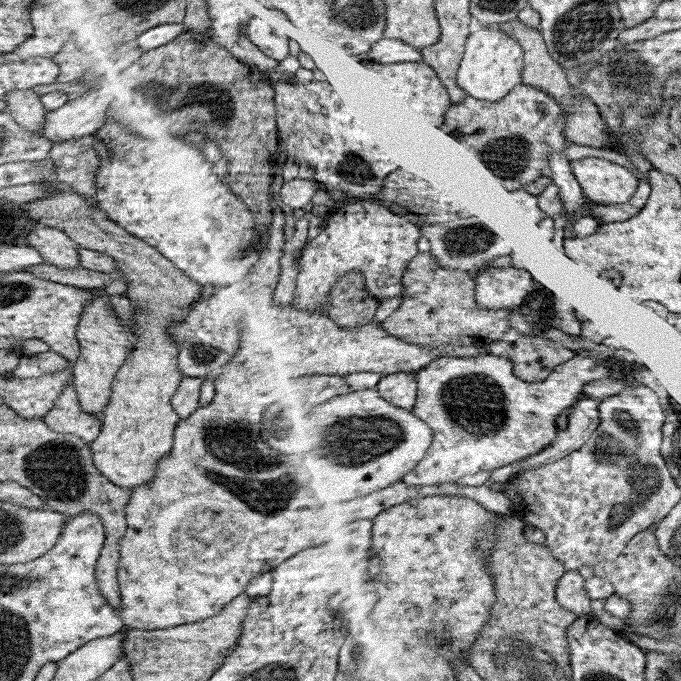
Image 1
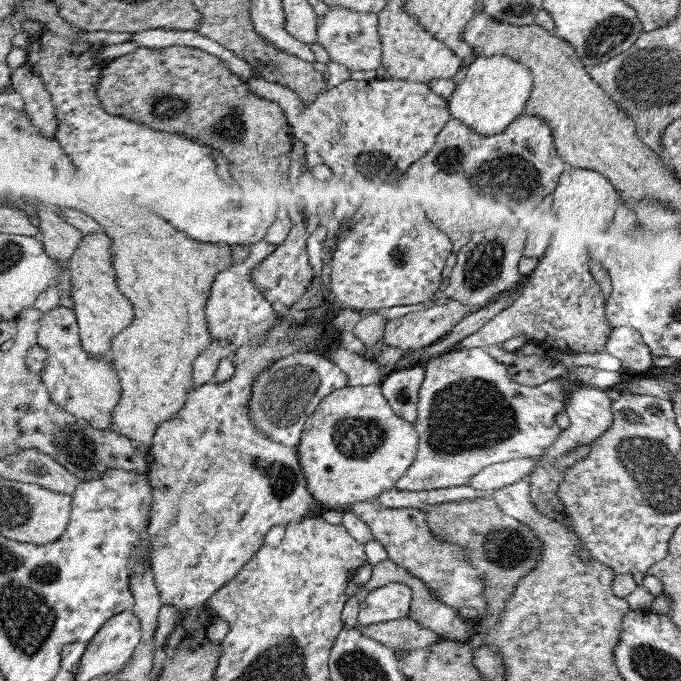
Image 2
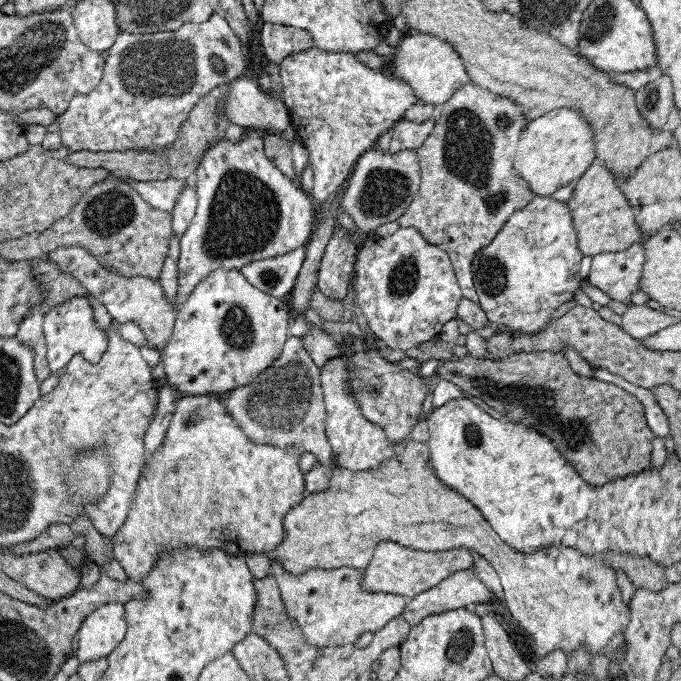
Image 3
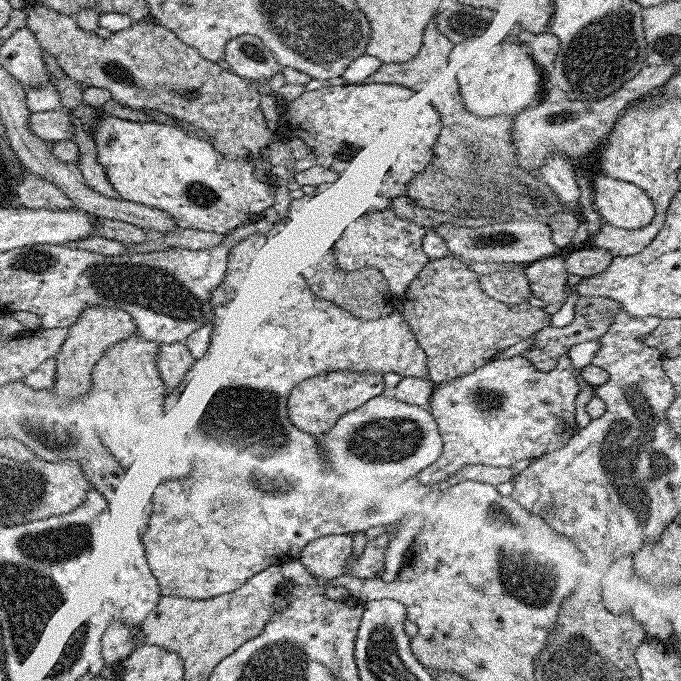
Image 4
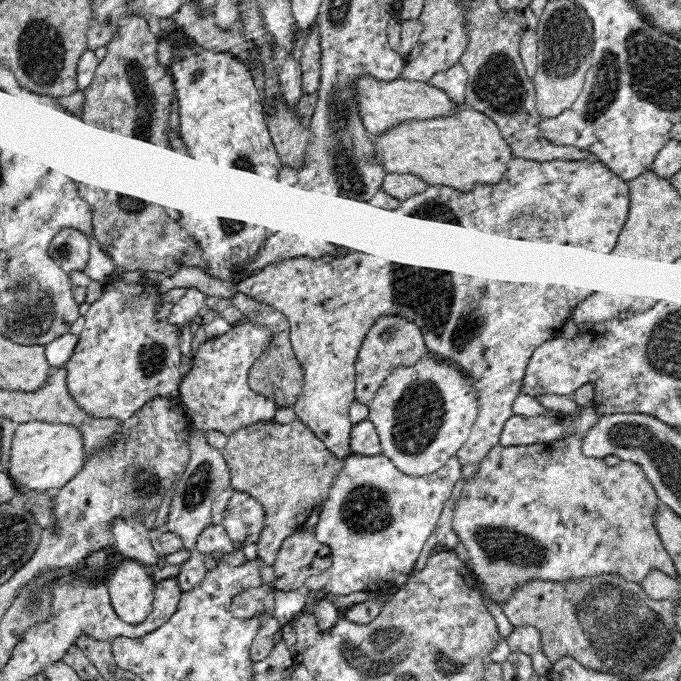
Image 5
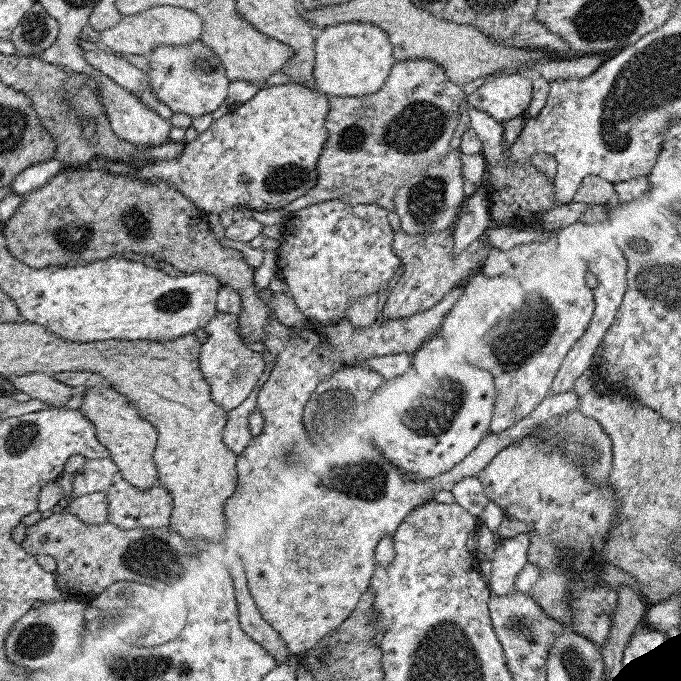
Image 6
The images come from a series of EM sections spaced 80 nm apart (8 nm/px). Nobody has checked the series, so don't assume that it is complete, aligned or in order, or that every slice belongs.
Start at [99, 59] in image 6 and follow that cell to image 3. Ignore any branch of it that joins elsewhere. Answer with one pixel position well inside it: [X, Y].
[641, 323]

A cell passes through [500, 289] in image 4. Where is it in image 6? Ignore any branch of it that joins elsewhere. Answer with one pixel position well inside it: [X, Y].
[474, 220]

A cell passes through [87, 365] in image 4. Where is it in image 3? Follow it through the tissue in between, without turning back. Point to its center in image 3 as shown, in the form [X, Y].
[394, 570]

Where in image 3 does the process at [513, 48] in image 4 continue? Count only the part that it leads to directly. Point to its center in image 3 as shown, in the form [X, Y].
[553, 151]

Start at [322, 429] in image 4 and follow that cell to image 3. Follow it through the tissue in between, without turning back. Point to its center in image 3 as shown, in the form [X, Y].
[283, 406]

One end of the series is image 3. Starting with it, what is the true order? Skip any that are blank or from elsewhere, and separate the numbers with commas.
3, 2, 6, 1, 5, 4

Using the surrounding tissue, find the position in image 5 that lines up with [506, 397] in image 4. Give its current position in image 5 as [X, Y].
[360, 528]

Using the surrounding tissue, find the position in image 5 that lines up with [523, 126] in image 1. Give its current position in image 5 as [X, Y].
[106, 500]

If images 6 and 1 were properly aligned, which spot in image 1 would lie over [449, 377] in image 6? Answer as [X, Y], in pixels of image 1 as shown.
[391, 423]

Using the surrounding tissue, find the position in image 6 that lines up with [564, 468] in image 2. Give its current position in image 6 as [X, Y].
[610, 333]

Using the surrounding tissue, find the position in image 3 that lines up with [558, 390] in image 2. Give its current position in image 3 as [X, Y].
[257, 124]

